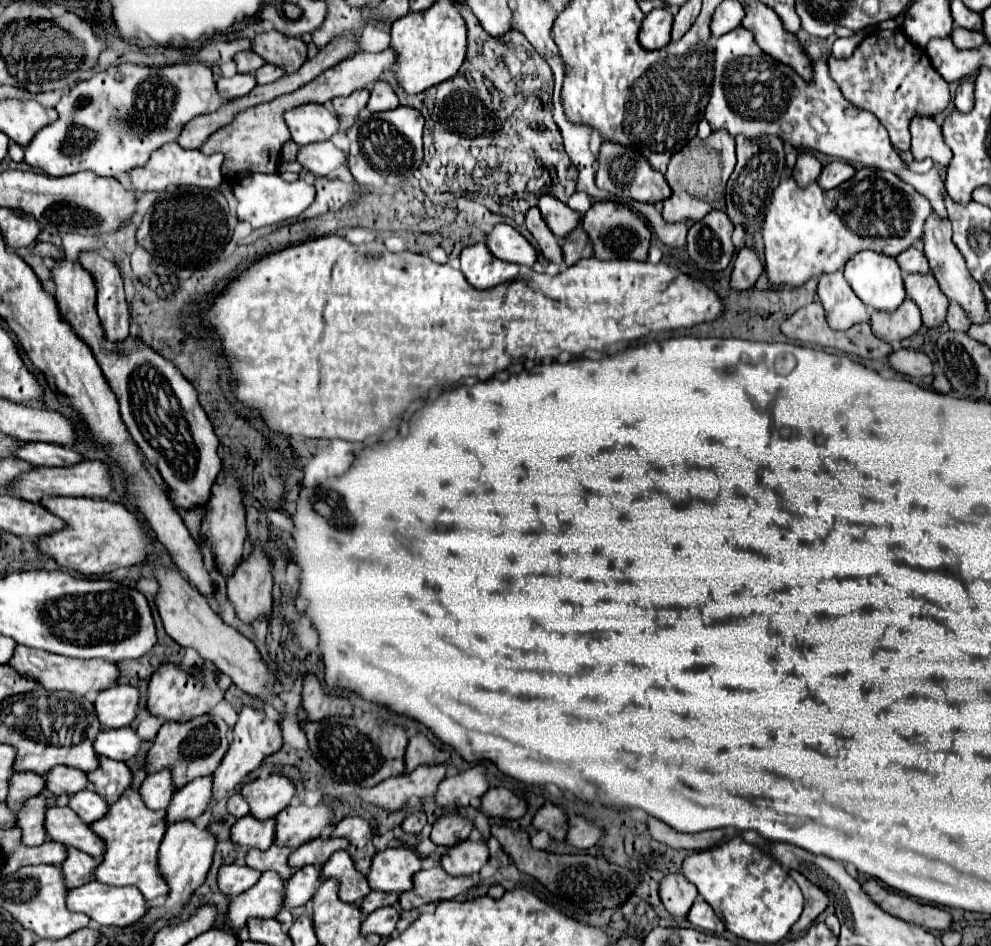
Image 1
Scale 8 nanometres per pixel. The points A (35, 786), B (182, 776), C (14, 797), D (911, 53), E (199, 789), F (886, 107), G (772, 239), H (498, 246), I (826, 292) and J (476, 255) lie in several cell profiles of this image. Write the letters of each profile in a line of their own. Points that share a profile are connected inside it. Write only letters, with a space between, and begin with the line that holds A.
A C
B
D F
E
G
H
I
J

